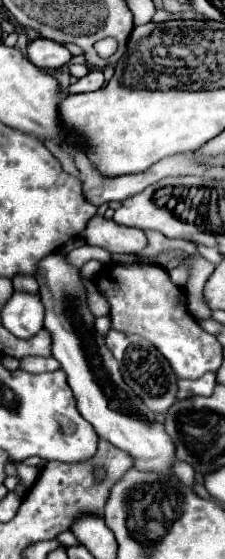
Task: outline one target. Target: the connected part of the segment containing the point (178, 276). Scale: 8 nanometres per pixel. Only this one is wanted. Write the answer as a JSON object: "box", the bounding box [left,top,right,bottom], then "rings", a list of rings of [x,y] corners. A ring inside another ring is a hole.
{"box":[171,266,189,286],"rings":[[[179,266],[175,270],[171,270],[171,280],[177,284],[177,286],[185,286],[187,280],[189,280],[189,266]]]}

